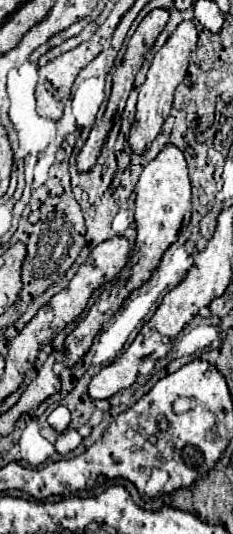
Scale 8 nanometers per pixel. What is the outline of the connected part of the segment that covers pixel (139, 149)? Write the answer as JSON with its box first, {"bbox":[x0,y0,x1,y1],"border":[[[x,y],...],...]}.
{"bbox":[128,20,196,154],"border":[[[184,20],[174,34],[168,38],[168,42],[156,52],[146,82],[142,84],[140,92],[138,92],[138,104],[136,104],[136,120],[130,128],[130,136],[128,136],[128,144],[132,148],[134,154],[144,154],[146,148],[152,144],[152,140],[158,136],[166,116],[170,114],[172,108],[172,98],[174,98],[174,90],[176,86],[184,80],[186,76],[186,68],[188,68],[188,60],[190,60],[190,52],[196,48],[196,26],[192,20]]]}

